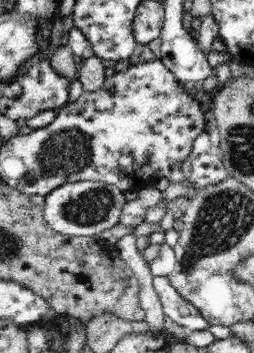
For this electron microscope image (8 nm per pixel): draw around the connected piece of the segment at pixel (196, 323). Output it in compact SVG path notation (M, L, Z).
M153 277L153 287L160 297L164 314L176 324L183 326L188 332L207 329L210 326L200 311L178 294L167 277Z

